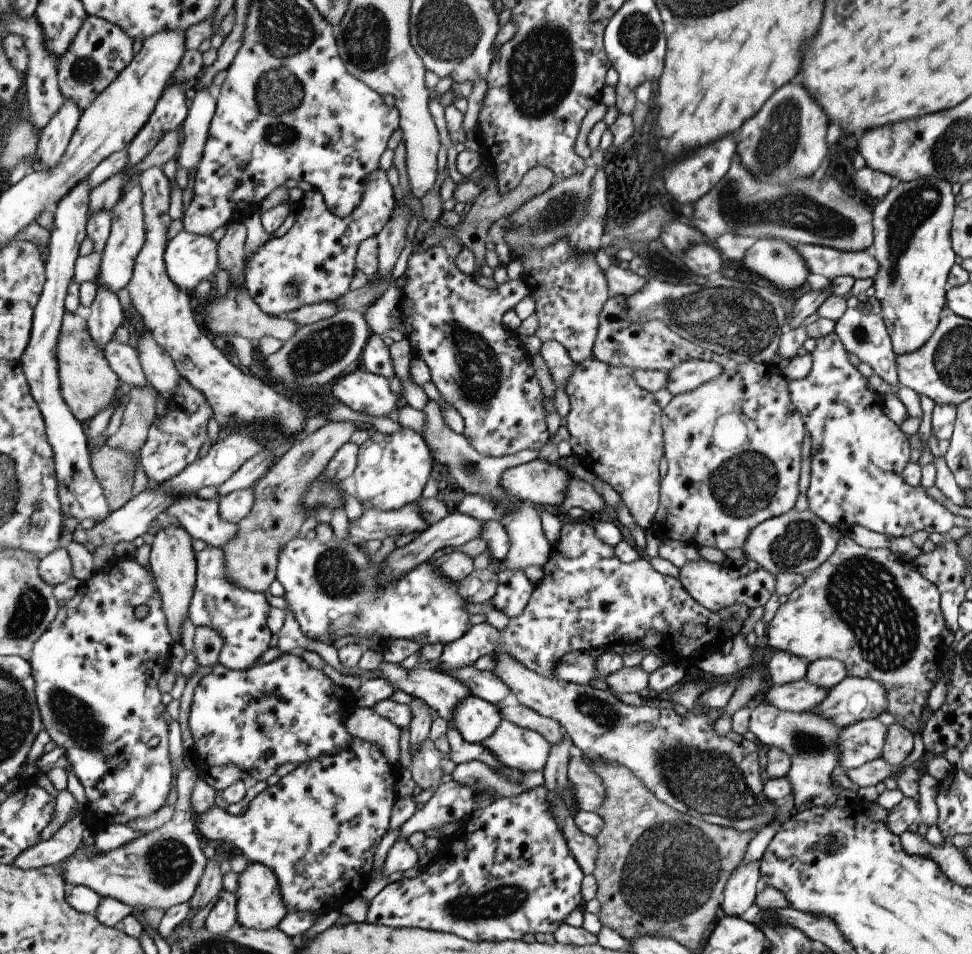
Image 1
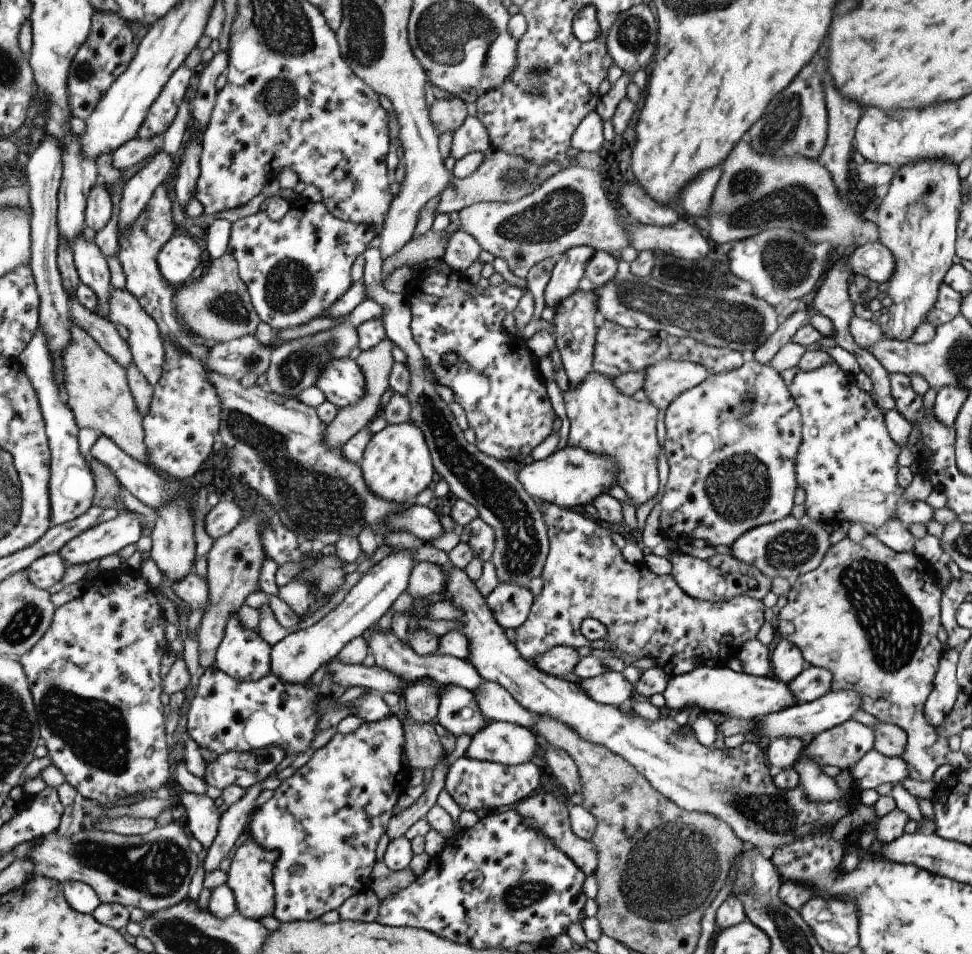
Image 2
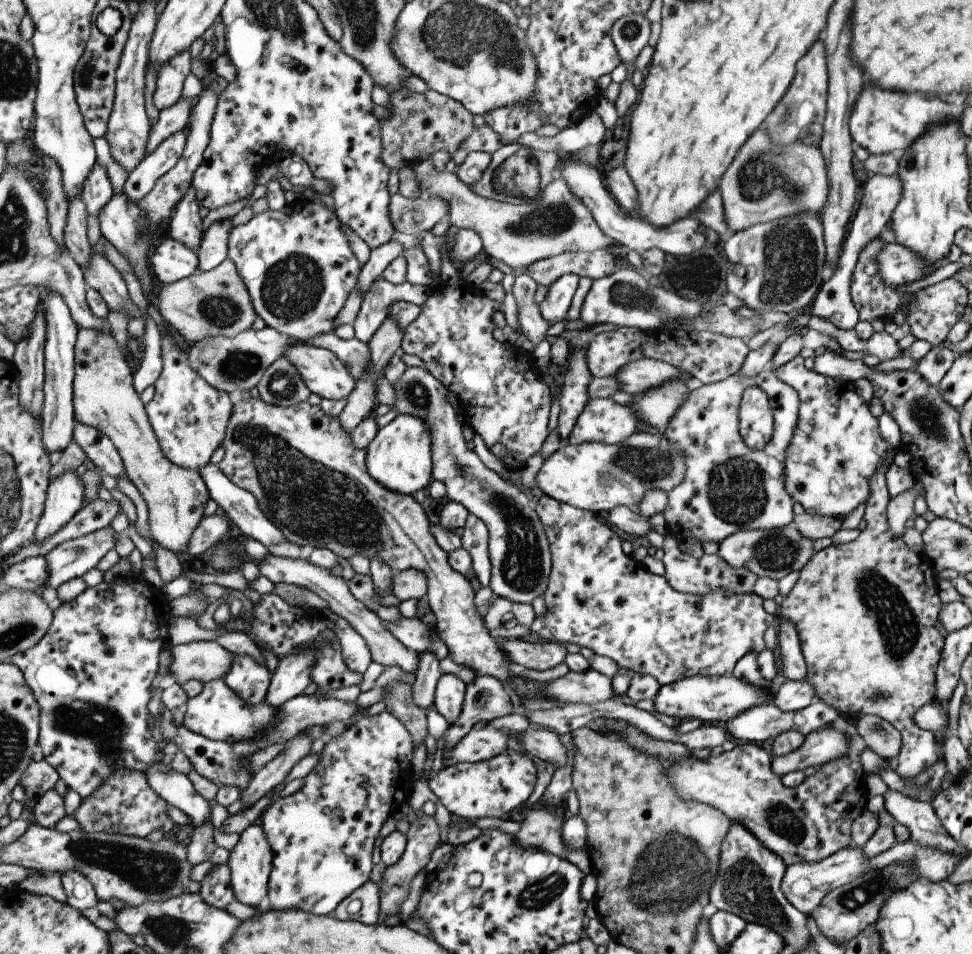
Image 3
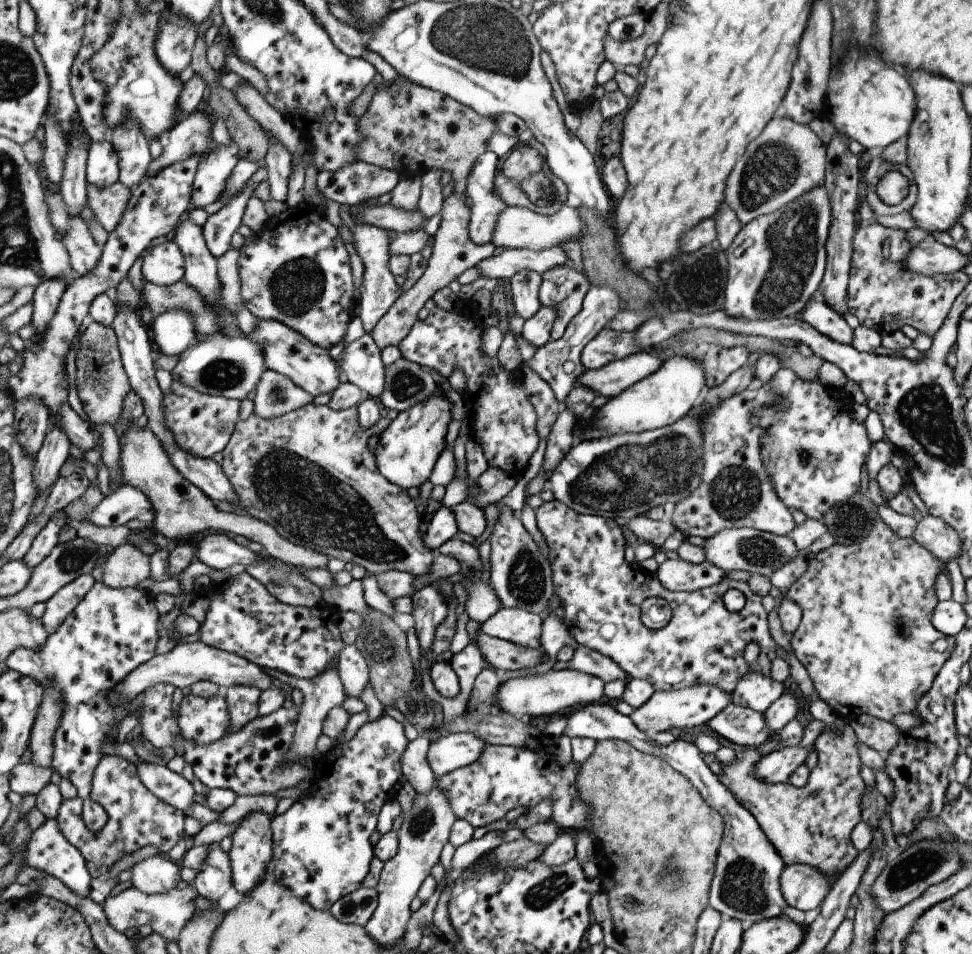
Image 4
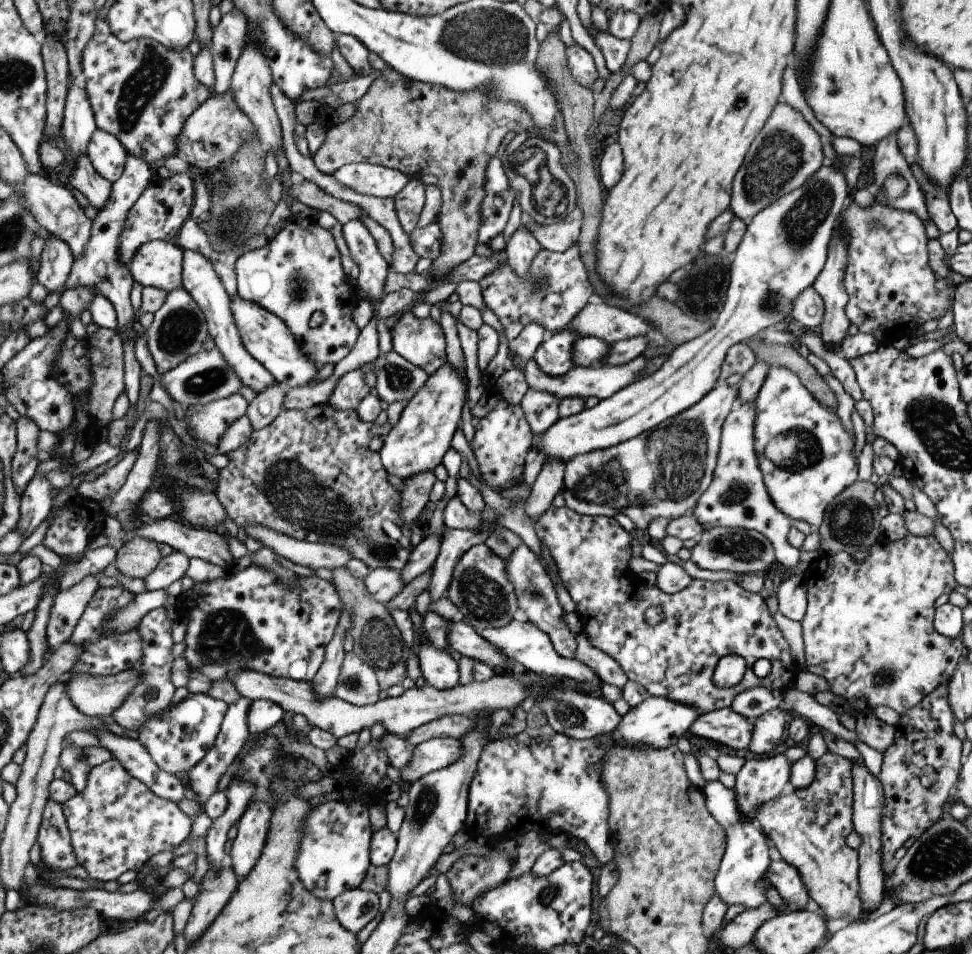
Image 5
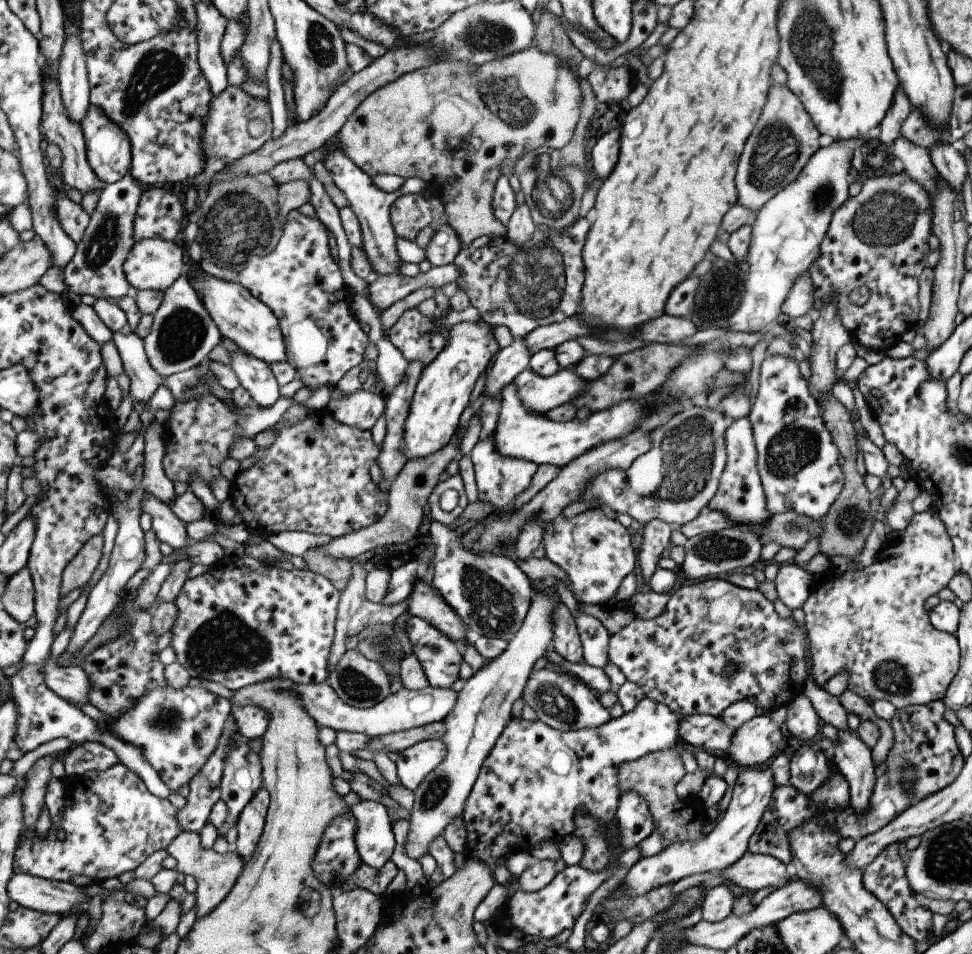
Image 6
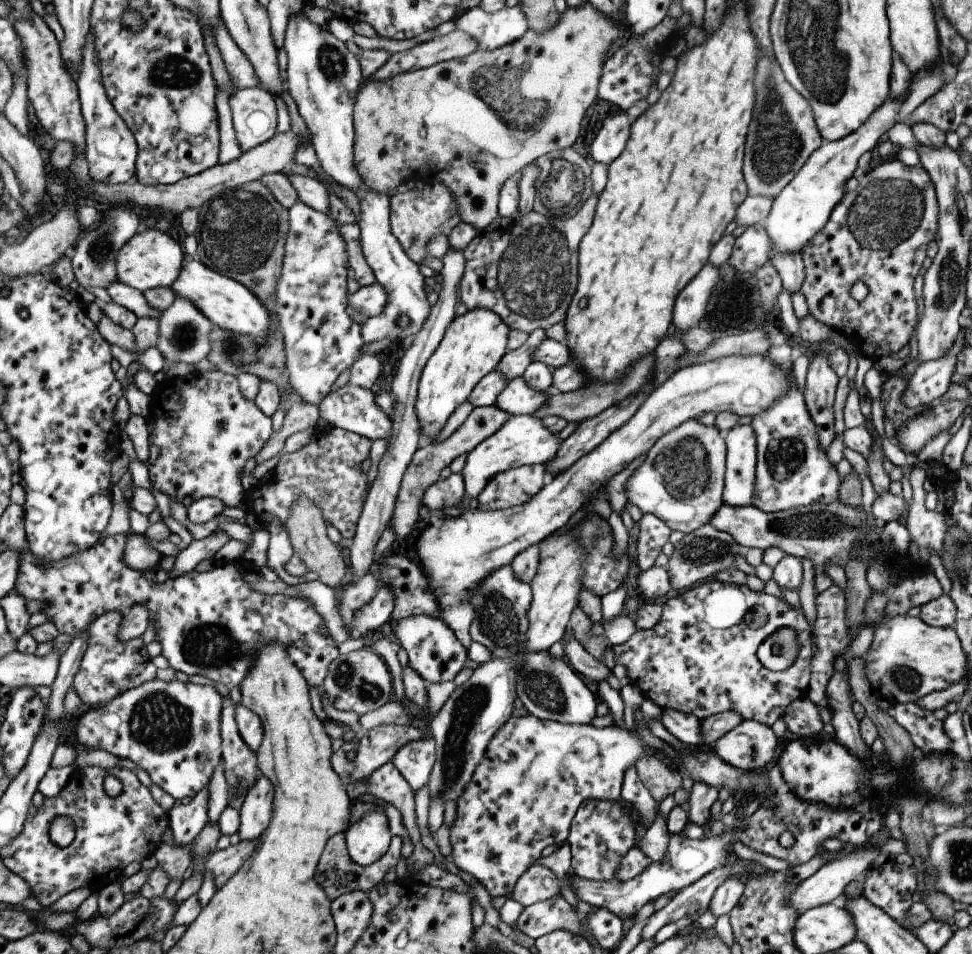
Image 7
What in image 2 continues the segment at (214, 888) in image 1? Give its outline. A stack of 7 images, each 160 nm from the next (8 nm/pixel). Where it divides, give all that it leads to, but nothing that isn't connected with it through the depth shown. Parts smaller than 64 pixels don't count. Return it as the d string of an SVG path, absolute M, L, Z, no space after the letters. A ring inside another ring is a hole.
M260 783L252 784L245 789L245 794L230 806L222 816L217 838L207 852L203 861L205 872L213 872L221 866L227 852L233 850L243 826L250 820L250 814L257 808L255 798L261 792Z

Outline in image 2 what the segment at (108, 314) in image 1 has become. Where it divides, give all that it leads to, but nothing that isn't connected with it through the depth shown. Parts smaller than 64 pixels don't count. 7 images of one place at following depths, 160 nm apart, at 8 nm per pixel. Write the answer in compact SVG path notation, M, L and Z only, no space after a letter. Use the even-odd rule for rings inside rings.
M82 234L72 244L74 263L80 274L81 282L88 284L99 297L100 308L97 312L107 317L107 304L112 291L111 270L105 256L93 239L87 240Z

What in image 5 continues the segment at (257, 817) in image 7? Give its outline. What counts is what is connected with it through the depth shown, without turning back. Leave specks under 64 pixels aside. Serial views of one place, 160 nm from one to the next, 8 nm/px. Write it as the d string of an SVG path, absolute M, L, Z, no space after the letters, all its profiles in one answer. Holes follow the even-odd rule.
M250 802L239 820L237 836L232 844L231 860L235 877L241 880L251 872L259 858L269 830L273 810L265 802Z

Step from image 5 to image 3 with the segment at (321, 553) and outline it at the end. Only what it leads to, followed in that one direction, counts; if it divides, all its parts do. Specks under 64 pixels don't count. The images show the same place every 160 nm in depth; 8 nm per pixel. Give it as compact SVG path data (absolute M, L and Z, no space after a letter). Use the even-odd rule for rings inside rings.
M80 327L76 344L76 375L74 378L74 411L76 420L97 427L104 432L117 447L125 463L127 476L141 491L148 504L150 525L155 540L177 554L187 552L194 532L205 516L205 504L211 499L206 480L201 478L199 471L186 469L169 460L162 444L151 424L146 405L141 402L141 396L134 385L134 373L118 341L112 333L101 329Z

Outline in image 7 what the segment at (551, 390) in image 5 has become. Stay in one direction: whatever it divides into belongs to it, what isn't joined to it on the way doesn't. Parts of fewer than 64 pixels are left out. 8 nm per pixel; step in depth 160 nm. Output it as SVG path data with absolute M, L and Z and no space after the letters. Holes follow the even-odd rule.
M513 378L495 398L494 406L507 415L532 415L541 408L551 390L533 390L523 378Z

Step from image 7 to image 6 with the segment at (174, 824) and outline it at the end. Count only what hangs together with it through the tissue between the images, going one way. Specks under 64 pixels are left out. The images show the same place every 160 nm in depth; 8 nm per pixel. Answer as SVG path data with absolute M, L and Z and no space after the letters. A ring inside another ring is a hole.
M231 716L229 722L223 730L222 740L215 750L215 755L211 756L206 767L190 783L190 793L187 797L186 805L179 810L179 824L183 824L186 832L201 833L210 823L211 814L214 812L215 804L222 800L222 780L226 768L227 756L231 754L231 748L235 748L235 739L238 736L238 726L235 725L235 716Z

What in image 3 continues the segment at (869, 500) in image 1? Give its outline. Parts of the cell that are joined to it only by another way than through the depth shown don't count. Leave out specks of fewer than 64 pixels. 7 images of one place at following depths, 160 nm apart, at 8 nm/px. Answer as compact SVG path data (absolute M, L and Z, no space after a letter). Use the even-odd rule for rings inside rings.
M799 355L773 371L777 380L784 382L797 393L799 401L797 422L784 452L784 489L794 501L801 504L805 513L843 518L857 504L865 504L870 495L868 478L886 459L886 448L889 446L879 436L877 419L869 412L868 404L845 384L843 378L826 377L805 369Z

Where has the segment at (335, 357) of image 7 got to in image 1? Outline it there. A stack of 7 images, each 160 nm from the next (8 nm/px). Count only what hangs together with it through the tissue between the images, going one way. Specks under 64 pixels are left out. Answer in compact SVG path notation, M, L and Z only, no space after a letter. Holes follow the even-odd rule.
M377 169L368 174L364 184L360 203L349 216L339 218L326 207L319 191L304 192L294 211L292 226L281 237L270 238L251 256L244 259L244 286L251 295L253 302L266 315L281 317L305 305L314 305L337 300L348 291L348 284L353 276L354 258L359 243L369 237L374 237L388 221L396 200L391 185L386 179L386 173Z

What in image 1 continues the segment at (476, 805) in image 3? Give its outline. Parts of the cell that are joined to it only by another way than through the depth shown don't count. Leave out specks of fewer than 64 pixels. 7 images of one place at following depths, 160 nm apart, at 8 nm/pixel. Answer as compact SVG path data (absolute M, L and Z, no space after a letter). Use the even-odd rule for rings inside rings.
M476 760L456 764L451 773L452 780L461 787L472 788L490 801L496 797L517 796L541 786L544 781L541 771L525 771L520 776L520 781L506 779L496 770Z

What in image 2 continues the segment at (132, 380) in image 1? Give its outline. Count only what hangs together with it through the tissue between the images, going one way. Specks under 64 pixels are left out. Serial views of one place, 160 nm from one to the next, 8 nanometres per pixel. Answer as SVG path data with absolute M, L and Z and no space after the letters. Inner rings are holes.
M73 293L70 298L70 310L72 320L79 326L83 327L96 341L102 345L103 350L114 356L119 364L127 368L131 361L134 360L129 344L119 334L117 324L111 322L107 317L100 315L97 311L85 308L85 305Z

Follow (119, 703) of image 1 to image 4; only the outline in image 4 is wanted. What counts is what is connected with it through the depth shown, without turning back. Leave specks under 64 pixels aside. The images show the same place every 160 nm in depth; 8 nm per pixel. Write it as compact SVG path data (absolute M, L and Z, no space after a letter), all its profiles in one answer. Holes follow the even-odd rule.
M96 582L95 586L89 591L89 594L82 600L81 604L70 614L69 617L65 619L63 626L54 634L48 638L47 644L39 650L30 649L27 647L18 648L17 651L12 652L9 659L7 659L8 668L11 671L19 671L23 673L25 676L33 677L37 679L44 688L47 685L55 685L59 687L64 692L64 701L66 702L66 709L62 718L61 726L59 730L56 732L54 738L55 745L55 754L53 759L52 768L61 773L61 776L64 779L69 779L73 784L78 788L78 796L81 797L81 814L83 814L83 820L85 820L85 826L87 826L87 830L89 834L94 834L95 832L99 832L106 824L108 820L108 815L105 809L102 808L100 804L91 800L92 798L92 787L94 784L94 774L98 768L98 764L102 762L103 758L107 756L101 750L103 750L103 746L105 744L111 744L113 746L113 737L110 736L110 732L114 731L114 728L118 726L119 722L125 718L125 715L131 715L129 713L125 713L125 708L129 703L122 703L117 709L110 704L110 696L119 688L119 684L123 682L131 672L137 670L142 666L143 663L149 663L151 659L154 658L158 648L158 642L161 640L161 628L159 626L161 622L162 616L159 615L159 610L157 610L157 606L155 606L155 597L150 594L144 594L141 590L137 590L135 587L127 587L114 589L110 586L107 586L103 582Z

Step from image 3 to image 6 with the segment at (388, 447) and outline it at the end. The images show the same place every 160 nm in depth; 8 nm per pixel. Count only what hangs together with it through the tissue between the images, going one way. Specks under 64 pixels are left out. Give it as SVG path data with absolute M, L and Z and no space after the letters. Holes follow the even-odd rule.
M482 321L477 324L456 323L449 329L443 350L422 368L407 418L403 422L403 442L399 444L399 452L405 456L406 461L421 460L439 451L455 434L459 416L468 406L469 396L479 374L484 373L495 351L500 350L491 329Z

